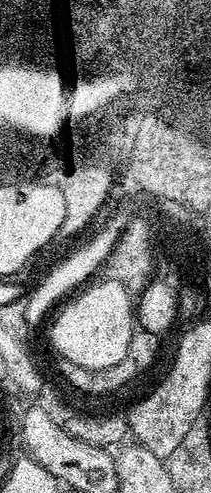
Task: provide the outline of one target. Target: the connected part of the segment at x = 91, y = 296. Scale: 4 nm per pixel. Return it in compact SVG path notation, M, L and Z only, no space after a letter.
M98 280L95 286L92 285L79 289L62 307L67 306L58 315L57 313L53 315L54 323L50 326L50 342L54 345L55 355L58 358L72 360L72 364L80 364L80 368L89 370L112 368L112 364L124 360L124 352L128 352L128 344L136 329L136 306L132 301L132 295L120 284Z

